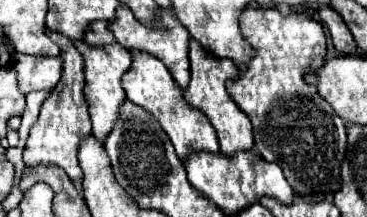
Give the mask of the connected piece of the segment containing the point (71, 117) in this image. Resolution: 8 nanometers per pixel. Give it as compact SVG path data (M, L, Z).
M45 29L45 33L61 49L59 57L63 59L63 73L61 73L61 81L51 91L47 101L43 101L39 119L35 121L35 125L29 131L29 139L27 139L27 147L23 151L23 159L25 159L27 167L31 167L31 165L59 165L67 171L71 181L79 185L83 175L81 175L81 167L79 167L79 161L77 161L77 151L79 151L81 139L91 135L91 119L89 119L87 101L85 101L85 95L83 95L83 85L85 85L83 59L81 59L81 53L75 49L71 39L67 39L65 35L59 35L57 31L49 31L49 29Z

